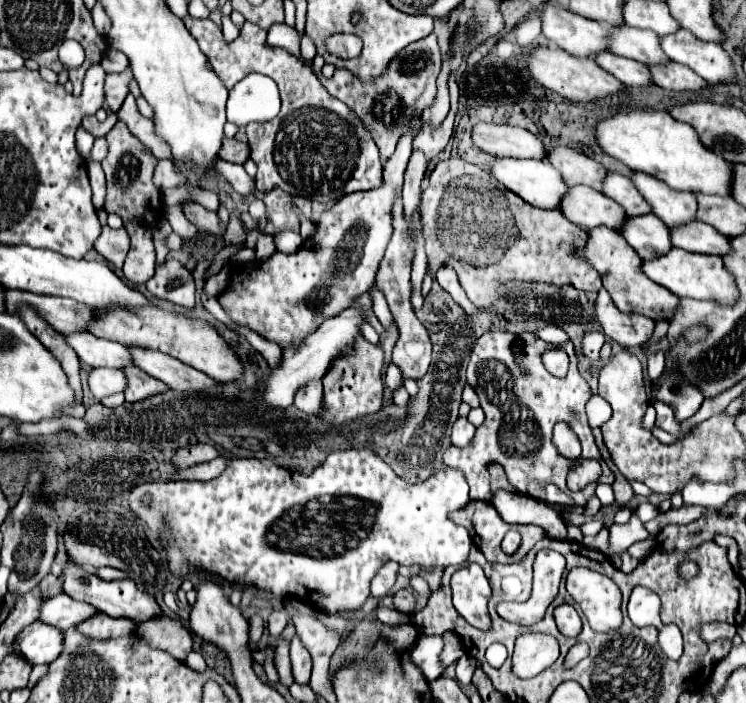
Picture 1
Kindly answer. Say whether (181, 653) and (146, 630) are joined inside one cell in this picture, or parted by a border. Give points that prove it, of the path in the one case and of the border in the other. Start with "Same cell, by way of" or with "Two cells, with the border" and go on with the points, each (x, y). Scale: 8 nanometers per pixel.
Same cell, by way of (164, 640)

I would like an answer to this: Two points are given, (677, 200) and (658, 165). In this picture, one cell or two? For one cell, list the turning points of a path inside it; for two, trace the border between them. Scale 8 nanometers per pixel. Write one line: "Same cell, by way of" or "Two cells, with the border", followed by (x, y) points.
Two cells, with the border (628, 171), (634, 170), (648, 173), (648, 175), (653, 175), (660, 179), (660, 181), (664, 181), (670, 187), (682, 191), (691, 191), (695, 194)

